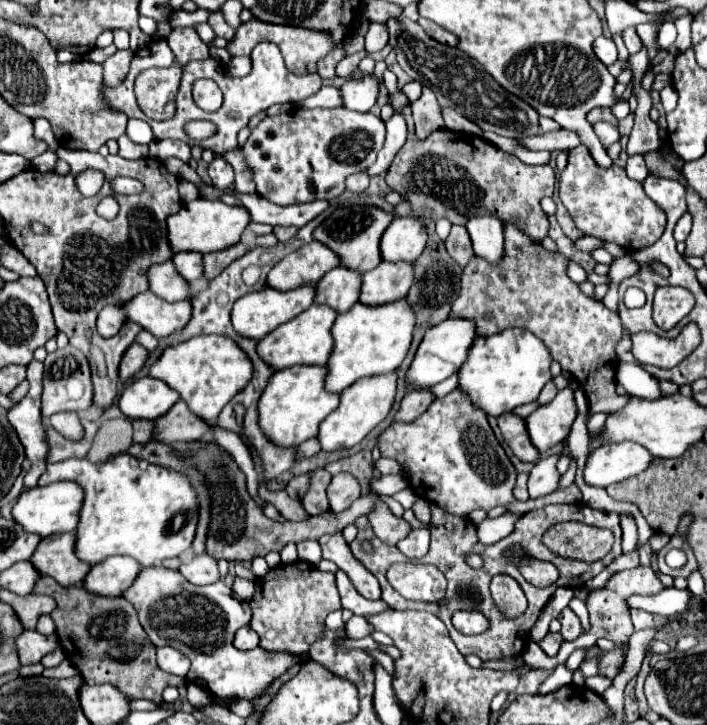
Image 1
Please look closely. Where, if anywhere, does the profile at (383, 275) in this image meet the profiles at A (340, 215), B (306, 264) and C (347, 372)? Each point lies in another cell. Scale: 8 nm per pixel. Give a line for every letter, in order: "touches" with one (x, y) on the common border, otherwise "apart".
A: touches (373, 268)
B: apart
C: touches (382, 303)

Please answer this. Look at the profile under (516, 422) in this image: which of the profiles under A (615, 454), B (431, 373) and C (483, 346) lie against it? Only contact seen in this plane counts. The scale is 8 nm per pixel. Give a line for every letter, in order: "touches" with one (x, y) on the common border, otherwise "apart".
A: apart
B: apart
C: touches (505, 412)

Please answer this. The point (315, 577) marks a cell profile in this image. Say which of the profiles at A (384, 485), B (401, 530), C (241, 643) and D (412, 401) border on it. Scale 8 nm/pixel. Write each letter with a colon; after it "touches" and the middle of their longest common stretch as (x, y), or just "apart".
A: apart
B: apart
C: touches (255, 633)
D: apart

